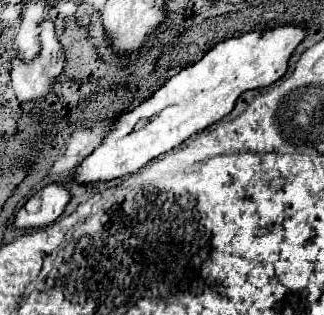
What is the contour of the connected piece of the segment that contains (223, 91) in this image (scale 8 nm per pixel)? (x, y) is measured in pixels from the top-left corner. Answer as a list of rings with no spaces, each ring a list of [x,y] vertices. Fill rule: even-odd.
[[[281,25],[267,31],[251,31],[239,37],[217,43],[201,61],[185,67],[171,77],[155,95],[141,103],[131,113],[117,119],[113,131],[103,143],[75,167],[77,183],[111,181],[139,171],[145,163],[179,147],[191,135],[207,129],[231,113],[243,91],[261,89],[279,81],[289,67],[295,47],[307,37],[307,31],[297,25]]]

